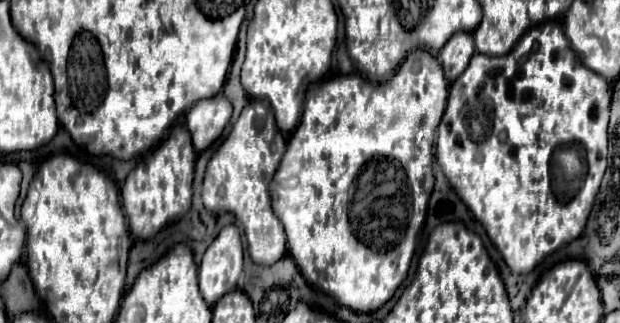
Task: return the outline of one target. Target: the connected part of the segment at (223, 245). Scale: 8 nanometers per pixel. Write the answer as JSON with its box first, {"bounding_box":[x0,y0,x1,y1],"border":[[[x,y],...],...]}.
{"bounding_box":[199,223,243,305],"border":[[[231,223],[221,229],[215,241],[207,247],[199,267],[199,287],[203,299],[213,305],[227,291],[237,287],[243,271],[243,249],[239,229]]]}

